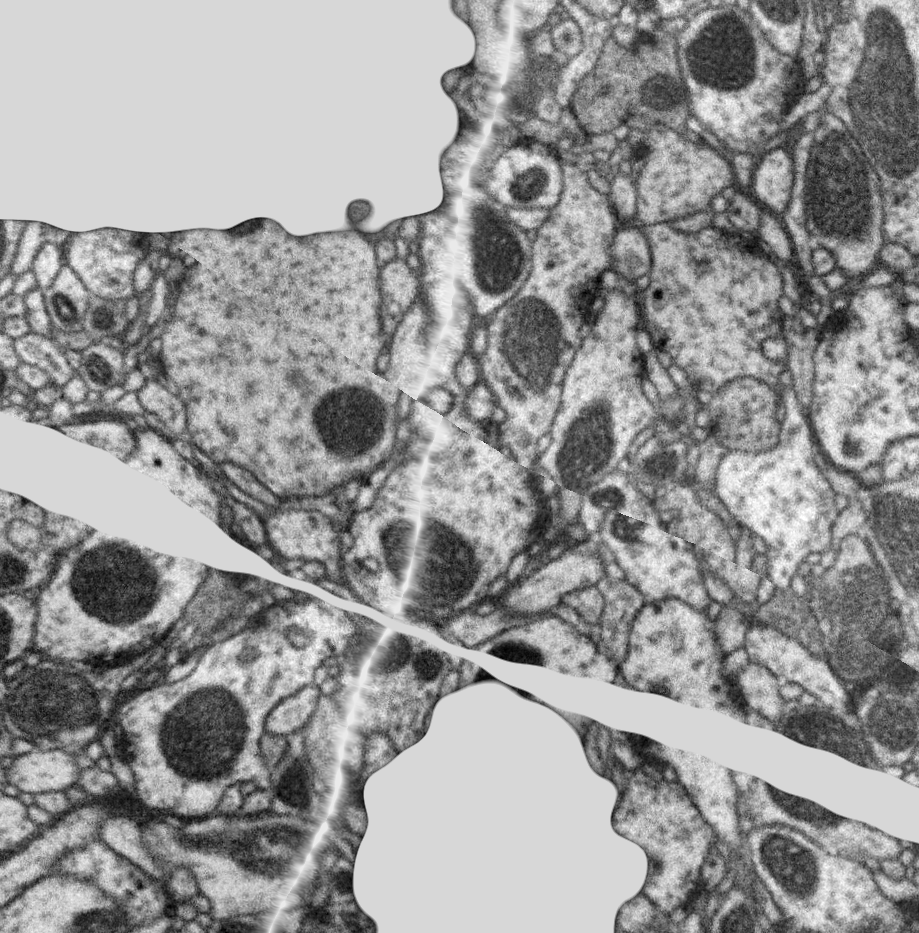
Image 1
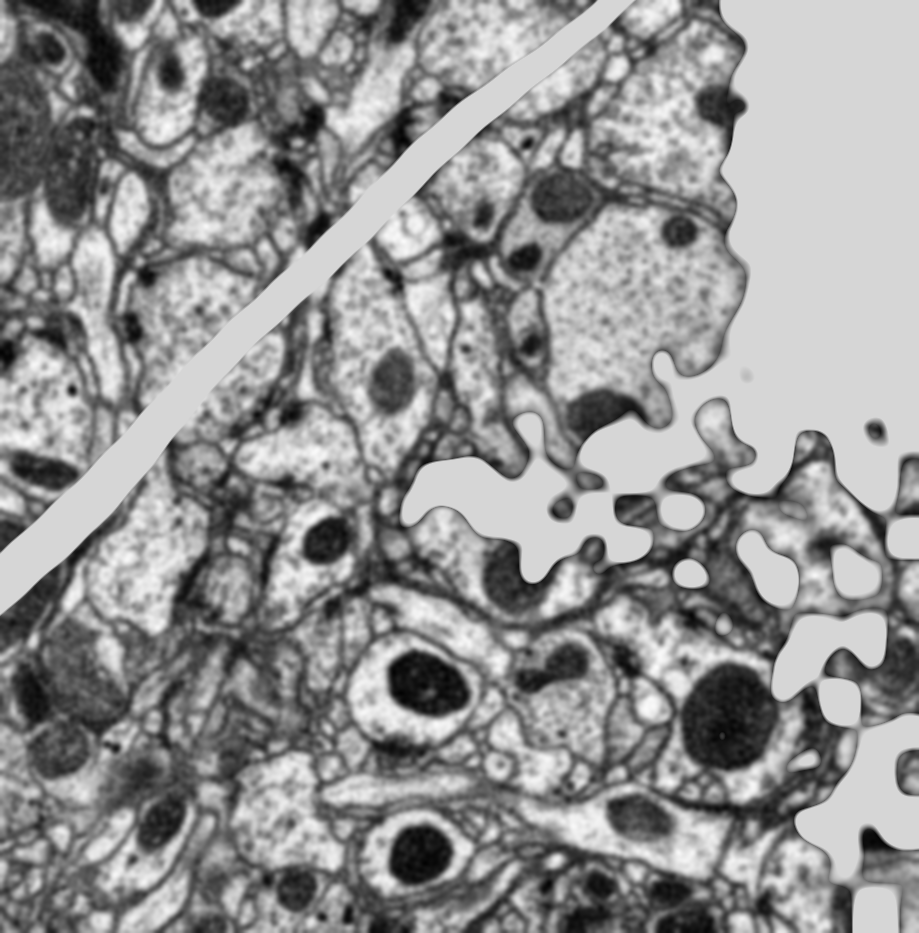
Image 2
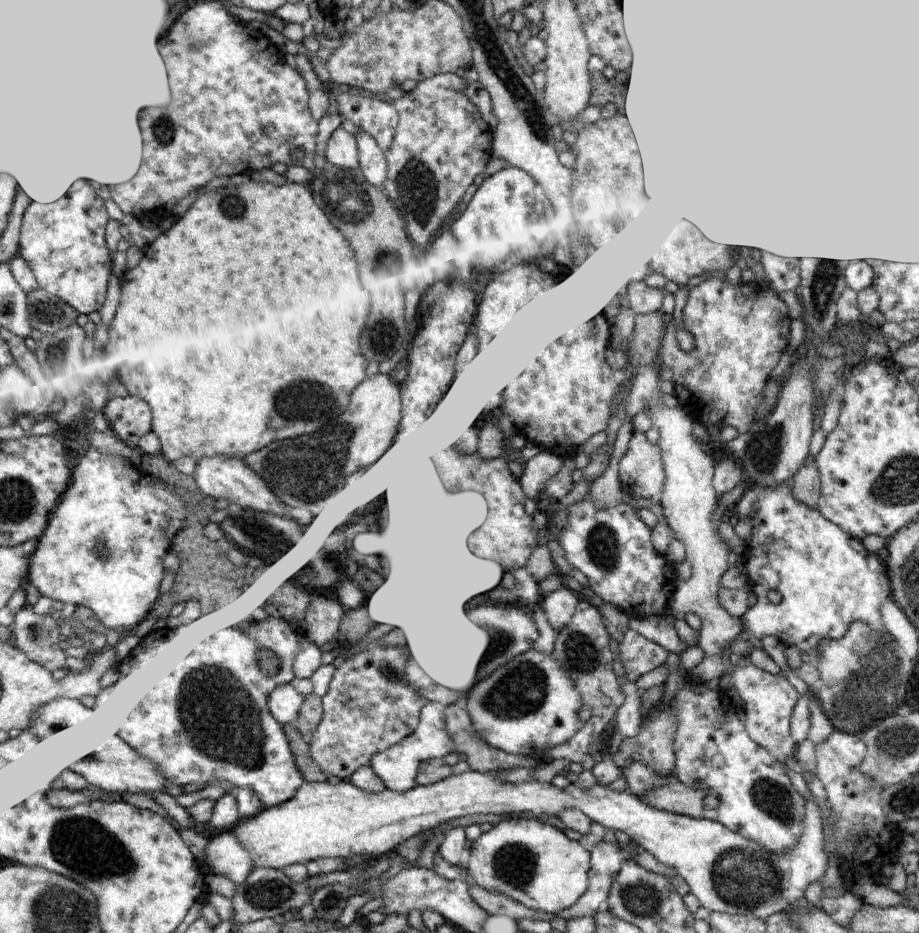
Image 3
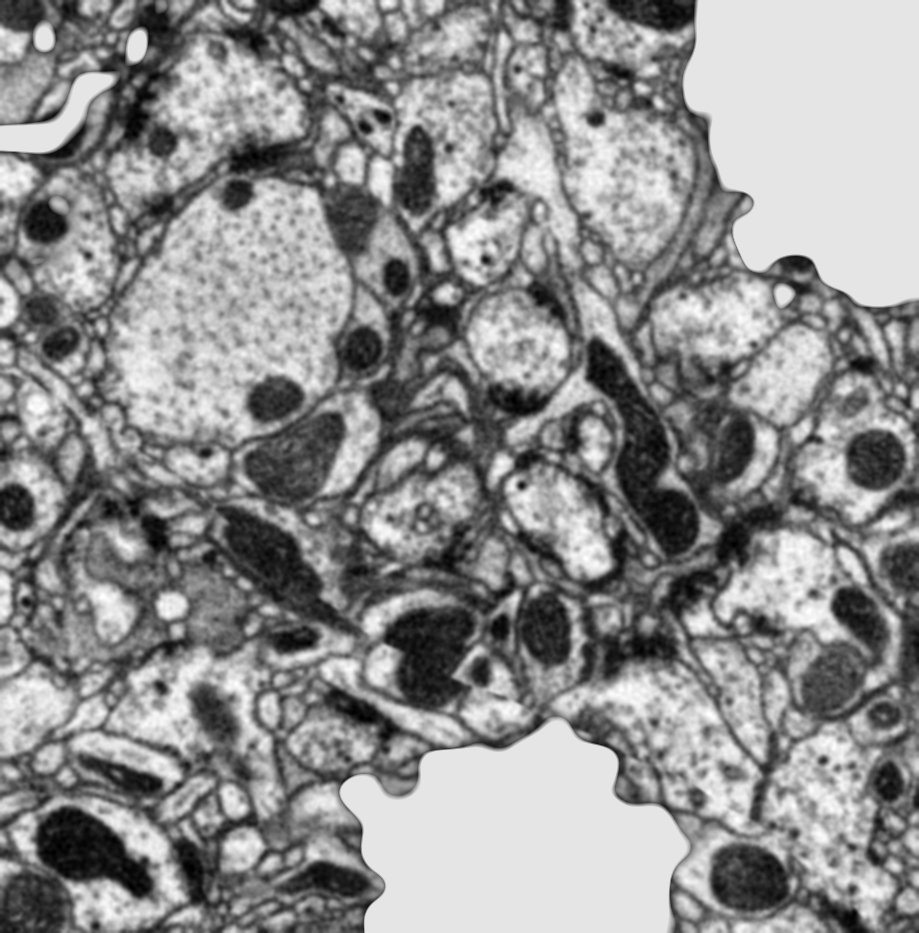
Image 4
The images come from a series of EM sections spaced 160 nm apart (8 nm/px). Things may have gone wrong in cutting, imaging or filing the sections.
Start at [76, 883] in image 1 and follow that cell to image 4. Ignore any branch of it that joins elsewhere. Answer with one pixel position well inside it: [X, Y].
[13, 919]

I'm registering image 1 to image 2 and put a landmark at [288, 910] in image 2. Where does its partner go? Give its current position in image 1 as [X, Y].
[640, 930]

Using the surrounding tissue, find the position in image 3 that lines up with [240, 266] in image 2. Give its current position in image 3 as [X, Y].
[682, 291]

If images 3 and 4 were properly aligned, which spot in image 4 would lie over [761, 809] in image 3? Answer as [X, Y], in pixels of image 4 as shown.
[733, 792]

